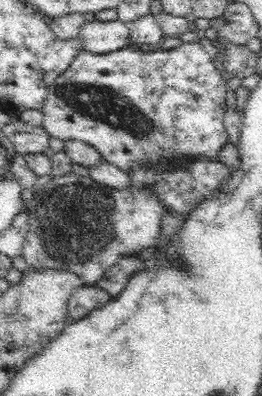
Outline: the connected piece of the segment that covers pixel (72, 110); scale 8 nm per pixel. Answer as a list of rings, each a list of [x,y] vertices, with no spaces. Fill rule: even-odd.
[[[202,35],[198,41],[181,44],[181,46],[177,46],[177,48],[170,49],[169,51],[142,52],[128,47],[103,55],[92,54],[86,51],[81,52],[73,60],[70,68],[59,76],[56,84],[51,86],[52,88],[47,94],[47,101],[41,111],[44,115],[42,127],[49,133],[50,138],[57,138],[61,142],[79,140],[91,145],[91,148],[101,153],[103,162],[114,165],[115,168],[123,170],[123,173],[127,175],[135,173],[136,169],[155,170],[161,169],[165,165],[183,165],[184,160],[192,160],[197,156],[205,156],[207,160],[220,162],[219,154],[229,143],[229,137],[224,127],[225,113],[221,109],[221,104],[226,102],[227,82],[221,79],[223,74],[211,64],[211,59],[215,59],[219,55],[217,49],[212,46],[210,40]]]

